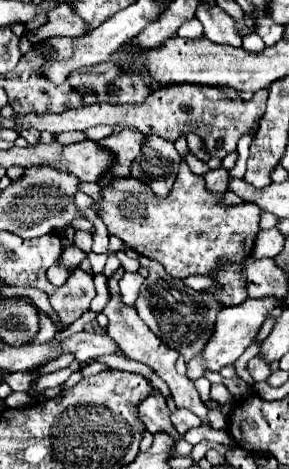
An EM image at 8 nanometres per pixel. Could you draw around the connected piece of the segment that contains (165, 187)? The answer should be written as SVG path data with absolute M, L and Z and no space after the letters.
M146 136L142 154L132 162L130 178L144 182L156 196L164 198L172 190L174 174L180 164L180 154L174 142L160 136Z

